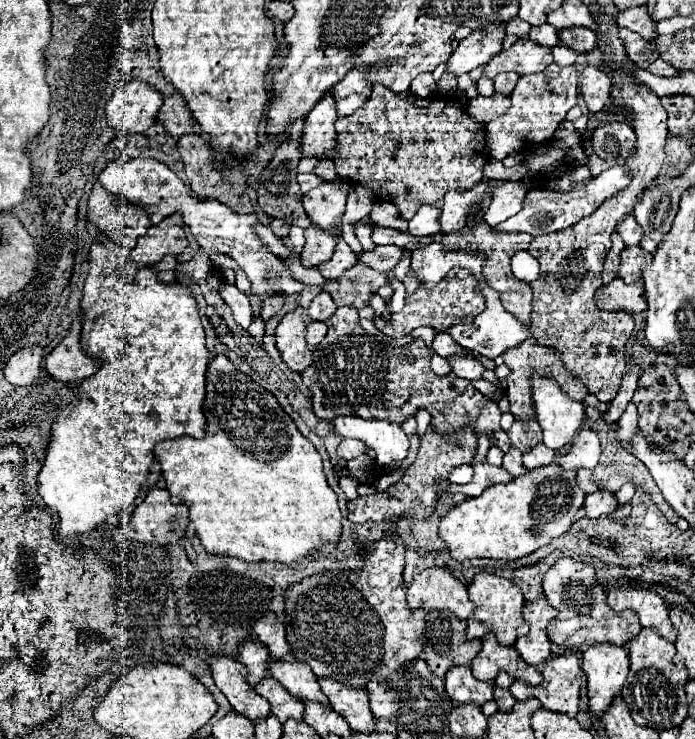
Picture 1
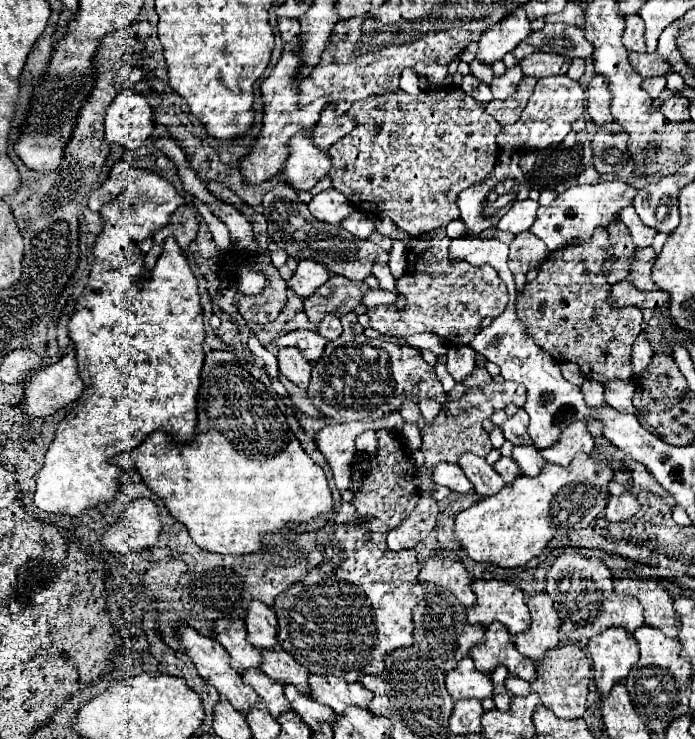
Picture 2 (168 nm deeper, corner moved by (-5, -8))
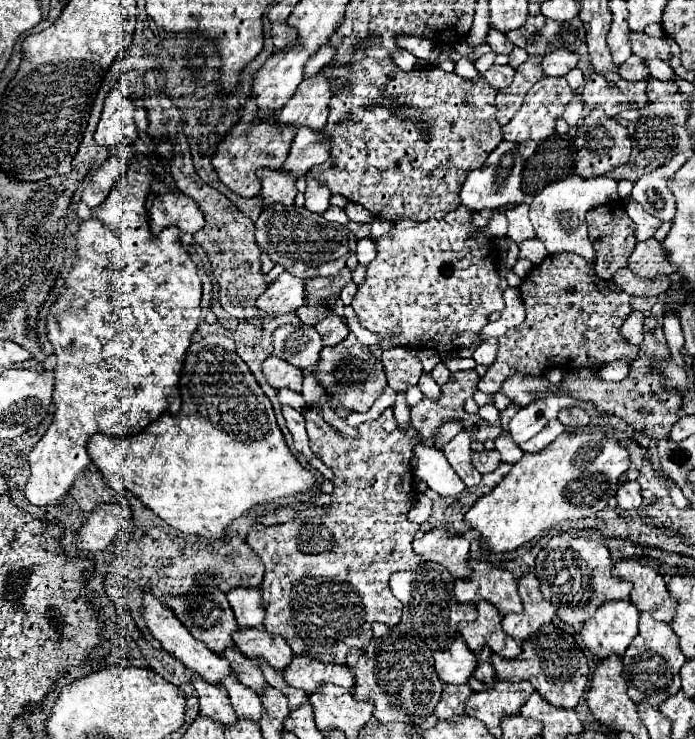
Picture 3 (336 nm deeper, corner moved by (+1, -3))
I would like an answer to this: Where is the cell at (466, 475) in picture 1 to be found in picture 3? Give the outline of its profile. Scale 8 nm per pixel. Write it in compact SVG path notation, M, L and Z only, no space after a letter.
M418 443L414 447L412 471L414 471L414 477L424 481L428 485L428 489L436 491L442 497L454 497L454 495L462 493L466 487L462 483L462 479L458 479L458 475L454 475L454 469L450 467L450 463L442 455L442 451L426 447L422 443Z

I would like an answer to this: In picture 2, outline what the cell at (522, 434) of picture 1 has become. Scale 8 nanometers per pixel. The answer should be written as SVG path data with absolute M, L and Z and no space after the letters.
M518 408L518 412L502 424L502 432L506 440L510 440L514 446L532 444L532 438L526 432L526 426L528 426L528 414L524 412L524 408Z

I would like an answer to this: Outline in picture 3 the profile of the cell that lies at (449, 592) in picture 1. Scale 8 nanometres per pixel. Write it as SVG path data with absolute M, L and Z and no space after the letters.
M444 529L426 531L414 541L416 555L422 555L426 561L440 563L454 579L468 579L472 573L468 567L468 549L470 543L464 537L450 535Z

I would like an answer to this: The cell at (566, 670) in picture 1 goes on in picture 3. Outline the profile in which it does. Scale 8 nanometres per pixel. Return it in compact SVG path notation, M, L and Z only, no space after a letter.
M552 623L542 627L534 637L530 637L526 643L522 643L522 655L518 659L502 659L498 655L492 655L492 665L496 669L496 675L510 683L530 681L534 689L552 705L562 709L574 709L580 701L580 697L586 691L588 685L588 659L584 651L574 647L574 639L568 633L560 633Z

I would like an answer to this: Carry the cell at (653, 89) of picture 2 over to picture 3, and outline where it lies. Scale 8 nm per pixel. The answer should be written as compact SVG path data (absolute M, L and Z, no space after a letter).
M592 73L580 89L580 99L590 109L602 109L606 115L614 117L627 109L643 108L648 103L646 87L650 79L652 77L636 83L626 83L626 79L614 73Z

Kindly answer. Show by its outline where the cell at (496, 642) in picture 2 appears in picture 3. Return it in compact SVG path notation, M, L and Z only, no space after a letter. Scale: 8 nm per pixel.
M478 603L478 619L474 623L462 623L460 633L464 635L466 645L472 653L480 653L484 645L488 645L496 655L506 659L520 657L520 645L502 631L502 615L490 603Z

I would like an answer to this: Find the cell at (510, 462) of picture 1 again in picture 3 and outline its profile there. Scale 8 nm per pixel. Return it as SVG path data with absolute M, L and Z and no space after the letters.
M496 449L492 451L482 451L482 453L474 453L472 455L472 463L480 473L492 473L500 467L500 453Z

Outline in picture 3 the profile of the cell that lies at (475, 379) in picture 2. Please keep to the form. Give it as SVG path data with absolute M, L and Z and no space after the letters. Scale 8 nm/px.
M452 357L448 361L444 361L446 367L456 373L456 371L462 371L462 369L474 369L476 367L476 361L474 359L464 359L464 357Z

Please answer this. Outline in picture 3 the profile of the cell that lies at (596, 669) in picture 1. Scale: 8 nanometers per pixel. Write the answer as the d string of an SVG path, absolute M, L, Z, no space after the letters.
M630 601L604 603L580 631L590 653L600 661L610 655L622 657L638 635L638 615Z

